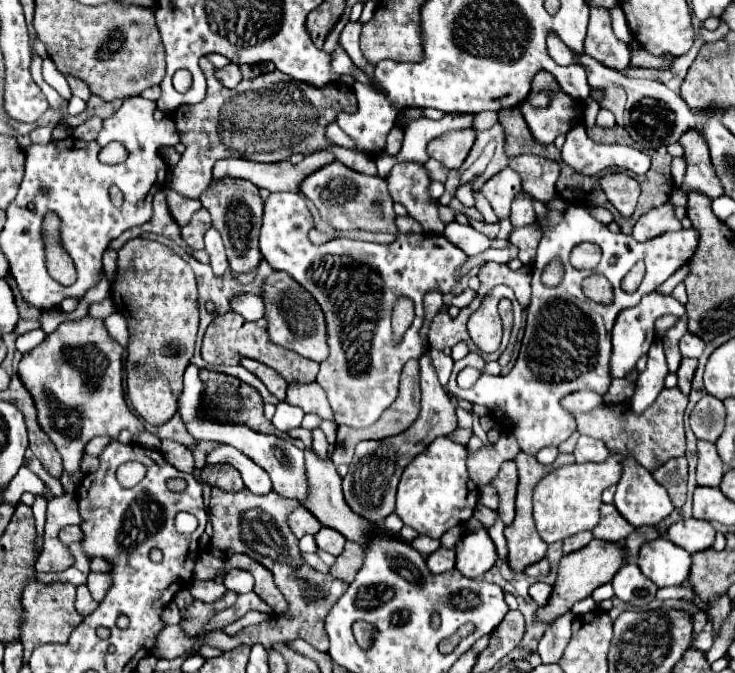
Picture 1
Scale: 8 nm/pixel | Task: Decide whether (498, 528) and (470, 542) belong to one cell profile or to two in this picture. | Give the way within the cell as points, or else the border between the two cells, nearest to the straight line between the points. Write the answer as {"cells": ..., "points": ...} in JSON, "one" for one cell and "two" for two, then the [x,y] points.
{"cells":"two","points":[[487,529],[490,538],[492,538],[494,544],[496,545],[496,550],[499,558]]}

